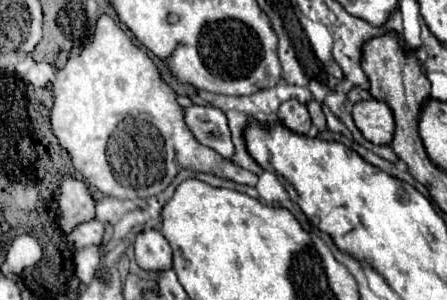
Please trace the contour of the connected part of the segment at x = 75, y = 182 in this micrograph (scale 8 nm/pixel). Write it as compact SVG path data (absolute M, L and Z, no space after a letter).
M63 174L59 190L59 226L63 232L71 232L75 224L95 218L95 200L83 180Z

